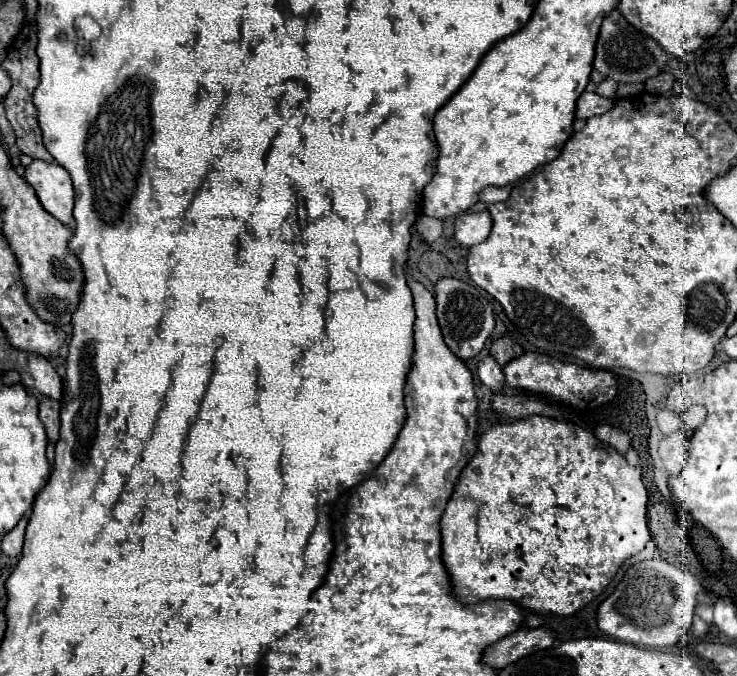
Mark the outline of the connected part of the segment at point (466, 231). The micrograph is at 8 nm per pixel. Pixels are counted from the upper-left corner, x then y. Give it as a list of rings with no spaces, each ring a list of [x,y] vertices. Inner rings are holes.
[[[487,210],[467,212],[455,220],[455,238],[463,246],[481,244],[483,240],[487,240],[491,226],[493,226],[493,220]]]

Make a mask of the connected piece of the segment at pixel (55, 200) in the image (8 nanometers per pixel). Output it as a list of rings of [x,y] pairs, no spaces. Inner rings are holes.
[[[33,160],[25,168],[23,178],[33,186],[41,206],[67,226],[73,218],[73,184],[67,170],[55,162]]]

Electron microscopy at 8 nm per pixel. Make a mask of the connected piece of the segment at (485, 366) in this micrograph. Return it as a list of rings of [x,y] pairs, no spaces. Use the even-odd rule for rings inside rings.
[[[485,356],[485,358],[479,360],[477,376],[479,376],[479,380],[487,388],[491,388],[491,392],[501,392],[505,388],[505,384],[503,384],[503,370],[491,356]]]

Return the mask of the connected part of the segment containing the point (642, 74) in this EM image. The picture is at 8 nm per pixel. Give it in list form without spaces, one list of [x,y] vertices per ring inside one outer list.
[[[617,10],[609,12],[599,28],[599,38],[595,44],[595,60],[593,68],[601,72],[603,82],[597,86],[597,94],[605,98],[615,98],[615,82],[645,82],[651,76],[657,76],[667,66],[667,52],[663,52],[655,40],[645,36],[643,32],[637,32]]]

